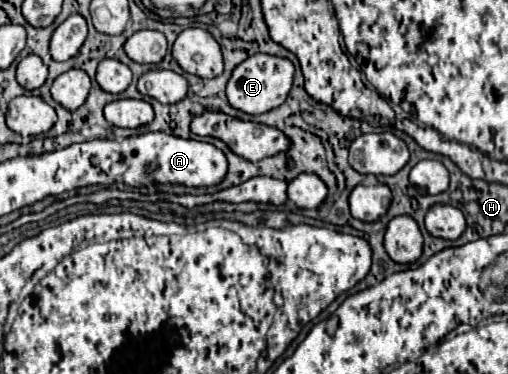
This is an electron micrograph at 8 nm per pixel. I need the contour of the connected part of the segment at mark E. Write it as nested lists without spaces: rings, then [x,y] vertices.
[[[254,54],[234,68],[226,86],[226,96],[234,108],[244,110],[248,114],[262,114],[280,106],[286,100],[292,86],[292,78],[294,64],[288,58],[276,58],[272,54]]]

